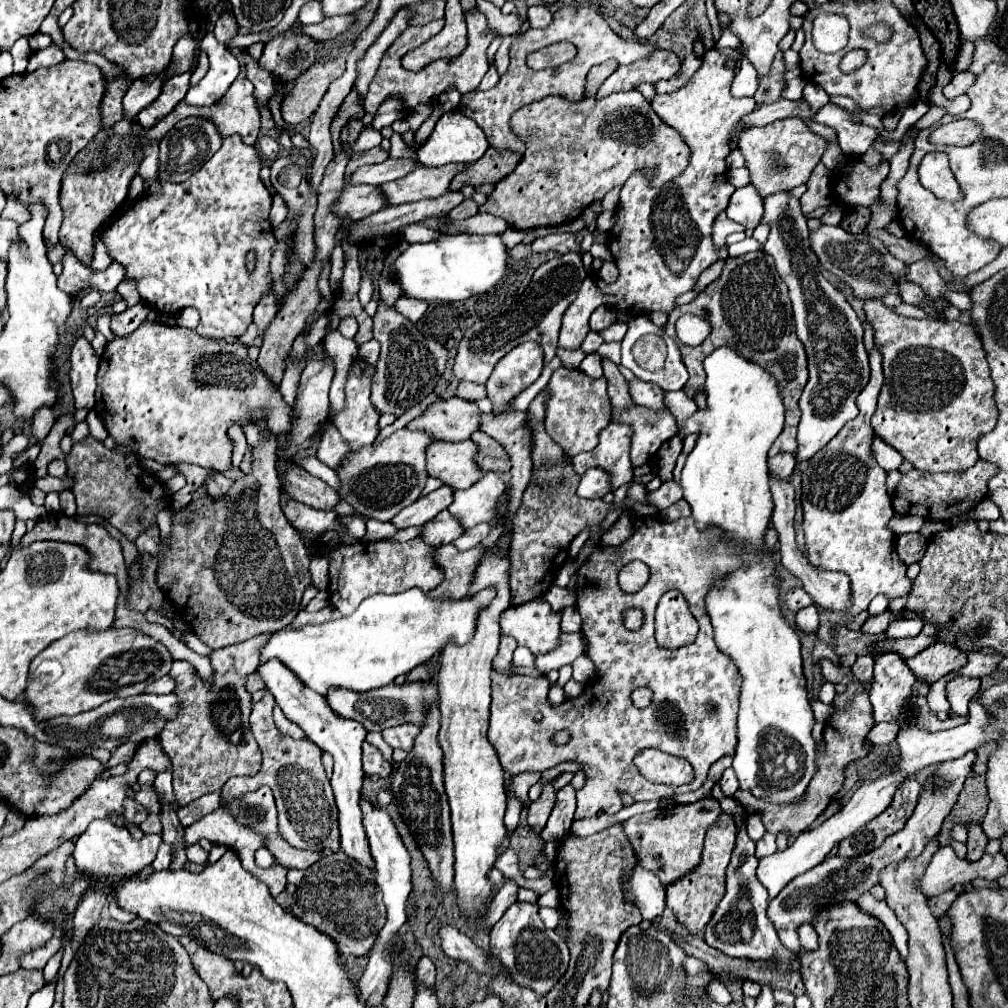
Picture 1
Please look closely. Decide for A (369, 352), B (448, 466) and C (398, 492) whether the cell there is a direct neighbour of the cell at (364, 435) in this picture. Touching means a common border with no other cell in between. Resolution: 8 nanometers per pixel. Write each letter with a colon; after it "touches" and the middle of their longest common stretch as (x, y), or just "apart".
A: touches (365, 361)
B: apart
C: touches (362, 446)

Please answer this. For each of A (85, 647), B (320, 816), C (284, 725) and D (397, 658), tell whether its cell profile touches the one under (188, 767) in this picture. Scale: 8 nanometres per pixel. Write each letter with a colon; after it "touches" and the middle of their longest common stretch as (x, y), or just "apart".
A: touches (170, 668)
B: touches (259, 750)
C: apart
D: touches (260, 648)

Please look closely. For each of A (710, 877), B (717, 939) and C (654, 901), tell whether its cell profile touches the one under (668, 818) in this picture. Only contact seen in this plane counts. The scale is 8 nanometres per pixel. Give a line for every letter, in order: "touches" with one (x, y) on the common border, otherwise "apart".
A: touches (701, 853)
B: touches (718, 802)
C: touches (651, 872)

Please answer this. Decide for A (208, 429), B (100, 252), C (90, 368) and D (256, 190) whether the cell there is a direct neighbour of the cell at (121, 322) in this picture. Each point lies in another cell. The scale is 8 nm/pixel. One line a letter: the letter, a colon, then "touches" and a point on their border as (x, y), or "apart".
A: touches (133, 331)
B: apart
C: apart
D: touches (144, 304)

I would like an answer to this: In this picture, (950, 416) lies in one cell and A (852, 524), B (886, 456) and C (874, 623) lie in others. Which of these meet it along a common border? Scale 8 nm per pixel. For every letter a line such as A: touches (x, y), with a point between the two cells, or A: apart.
A: touches (879, 389)
B: touches (891, 445)
C: apart

